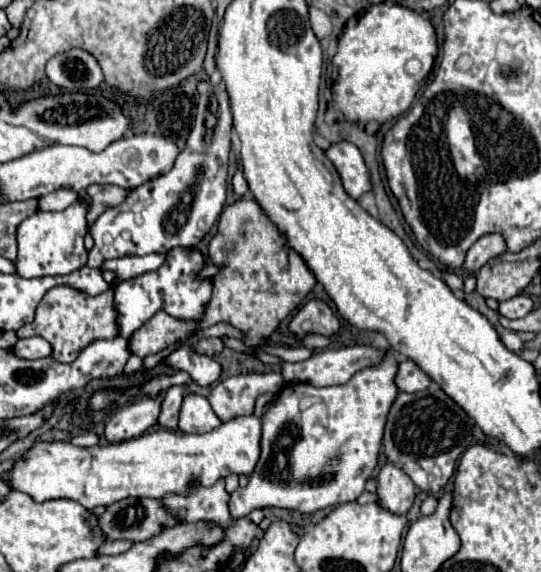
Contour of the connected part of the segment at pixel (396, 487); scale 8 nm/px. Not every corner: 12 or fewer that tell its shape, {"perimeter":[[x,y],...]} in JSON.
{"perimeter":[[393,463],[377,475],[379,505],[407,513],[415,485]]}

